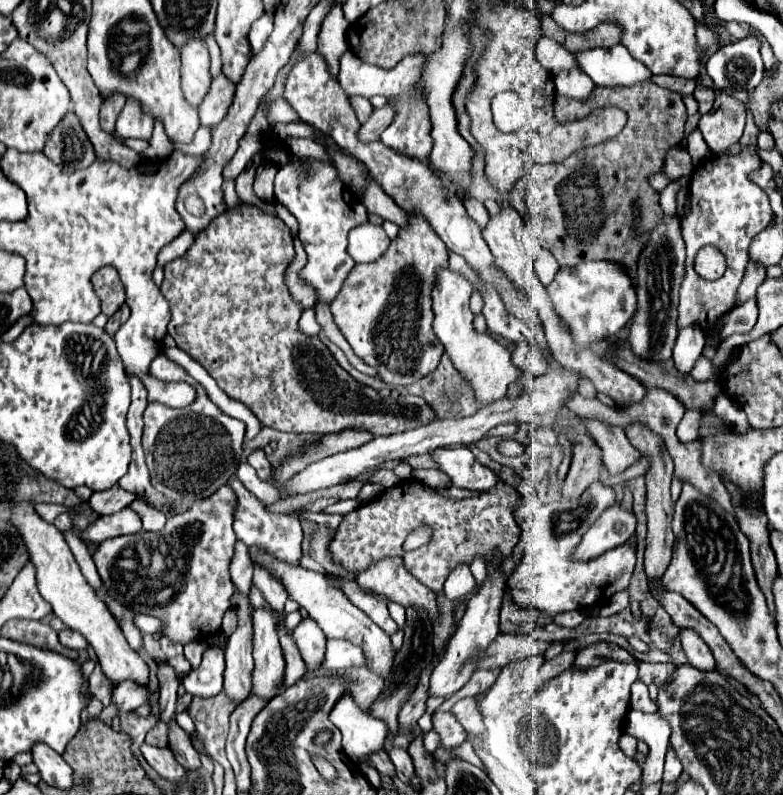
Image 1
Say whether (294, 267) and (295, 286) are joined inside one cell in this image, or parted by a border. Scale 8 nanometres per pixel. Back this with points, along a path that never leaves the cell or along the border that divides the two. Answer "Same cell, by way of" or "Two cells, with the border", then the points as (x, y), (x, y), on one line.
Same cell, by way of (291, 276)

